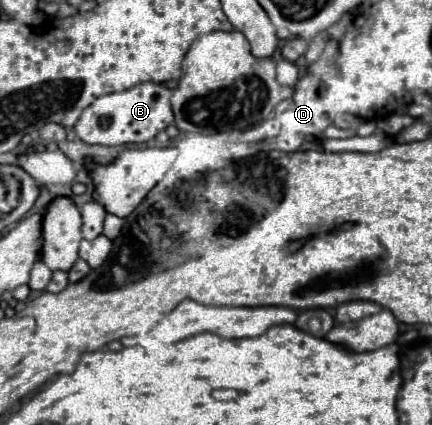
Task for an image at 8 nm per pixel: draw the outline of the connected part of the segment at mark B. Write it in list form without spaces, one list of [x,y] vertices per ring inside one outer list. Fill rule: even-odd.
[[[141,83],[121,93],[109,93],[83,111],[75,125],[75,133],[89,145],[125,145],[125,143],[147,143],[159,131],[165,131],[173,123],[171,111],[171,89],[163,83]]]

